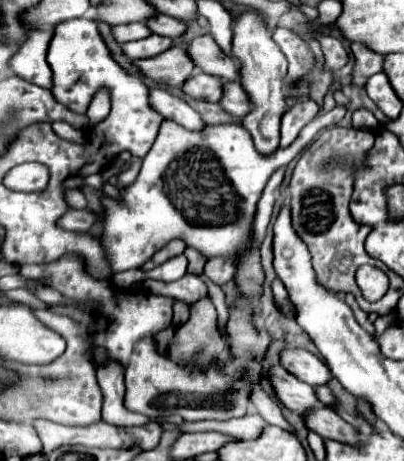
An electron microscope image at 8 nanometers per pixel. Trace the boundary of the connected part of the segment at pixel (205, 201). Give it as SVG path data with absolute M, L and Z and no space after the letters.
M337 105L328 113L315 117L314 121L310 121L304 127L304 131L298 135L298 139L290 147L278 149L268 157L262 157L254 149L250 135L238 123L206 125L204 131L184 131L184 127L180 127L178 123L164 121L160 125L160 131L158 131L158 137L156 137L152 149L144 157L144 163L142 163L142 169L140 169L136 181L128 187L118 187L120 199L112 199L108 195L102 195L102 199L100 199L100 203L104 207L100 243L104 247L112 275L126 271L126 269L138 269L160 247L164 247L164 243L168 243L170 239L182 239L186 245L200 251L206 259L232 257L236 261L234 283L238 289L238 297L248 301L252 305L252 313L258 315L256 301L262 295L264 271L260 265L260 251L252 245L252 227L254 227L254 217L256 217L256 203L260 201L264 185L268 183L272 173L278 171L280 167L288 165L316 137L316 133L320 129L337 124L344 117L342 113L346 114L346 108Z

